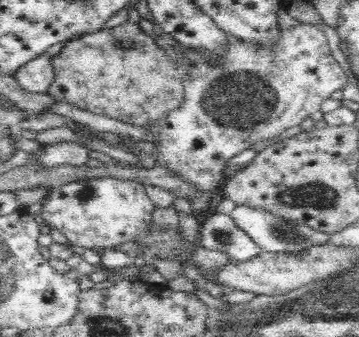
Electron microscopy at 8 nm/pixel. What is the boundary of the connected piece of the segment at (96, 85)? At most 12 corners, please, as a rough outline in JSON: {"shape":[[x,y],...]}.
{"shape":[[137,23],[67,40],[47,93],[137,127],[185,68]]}

